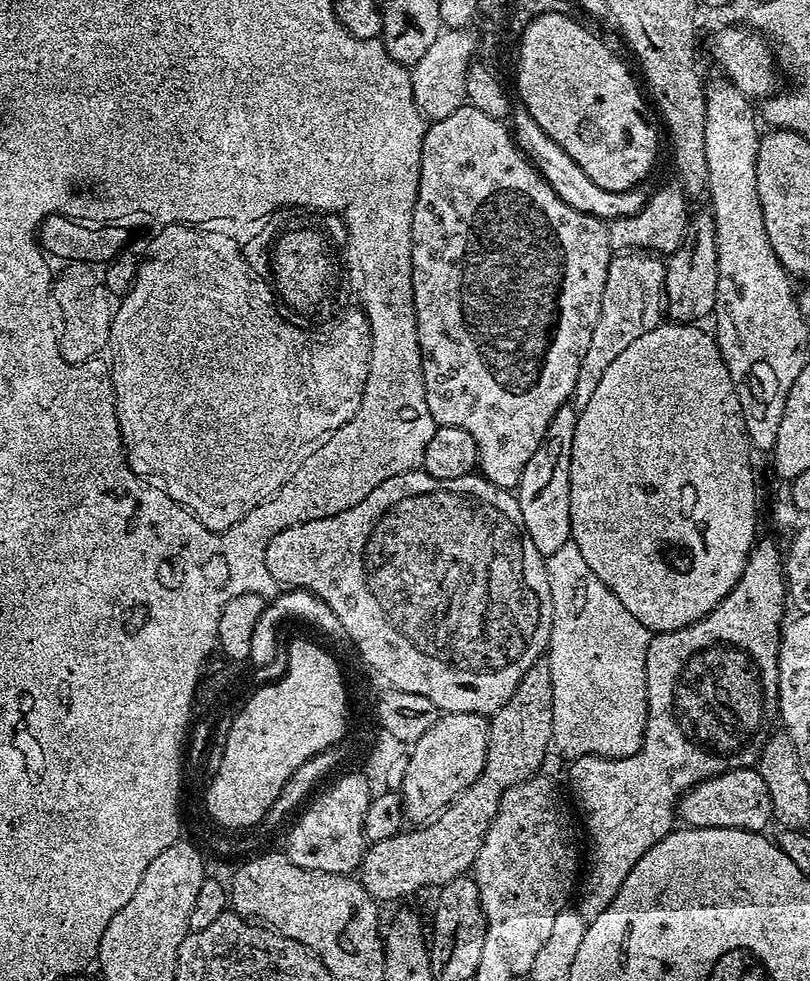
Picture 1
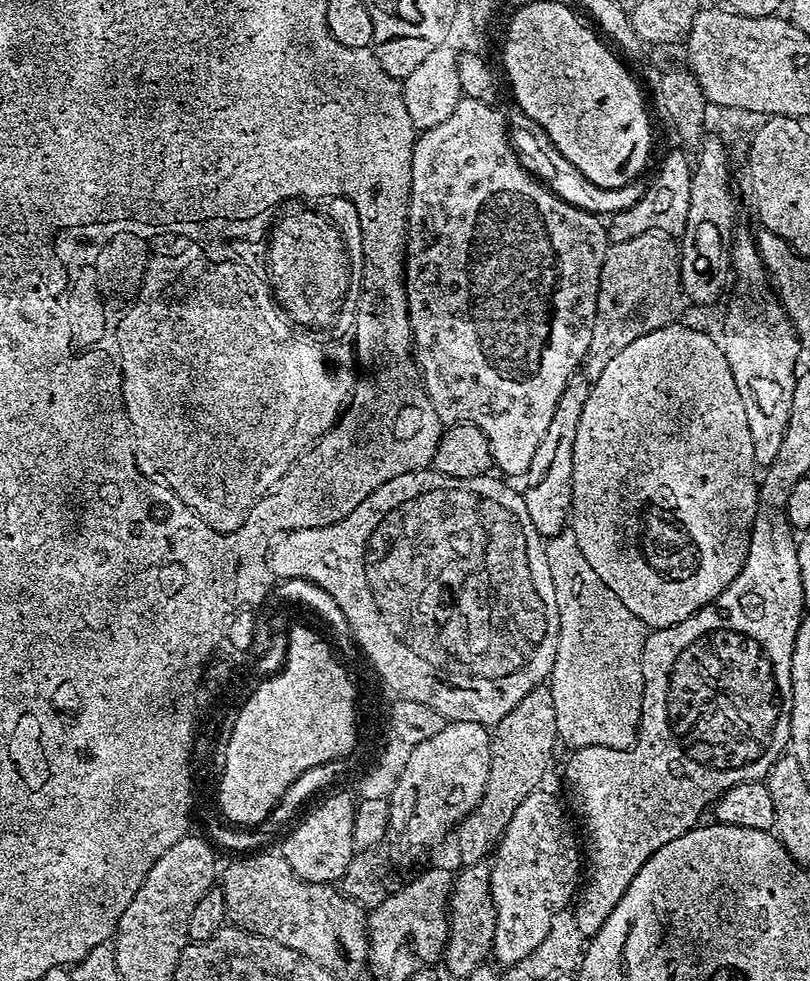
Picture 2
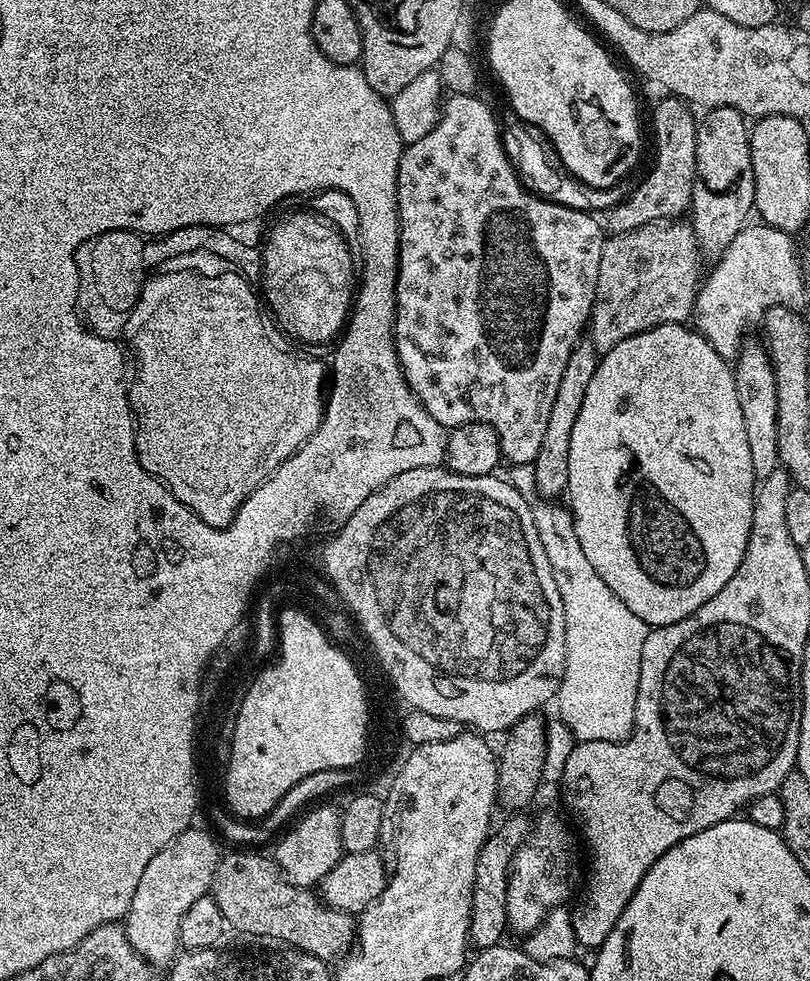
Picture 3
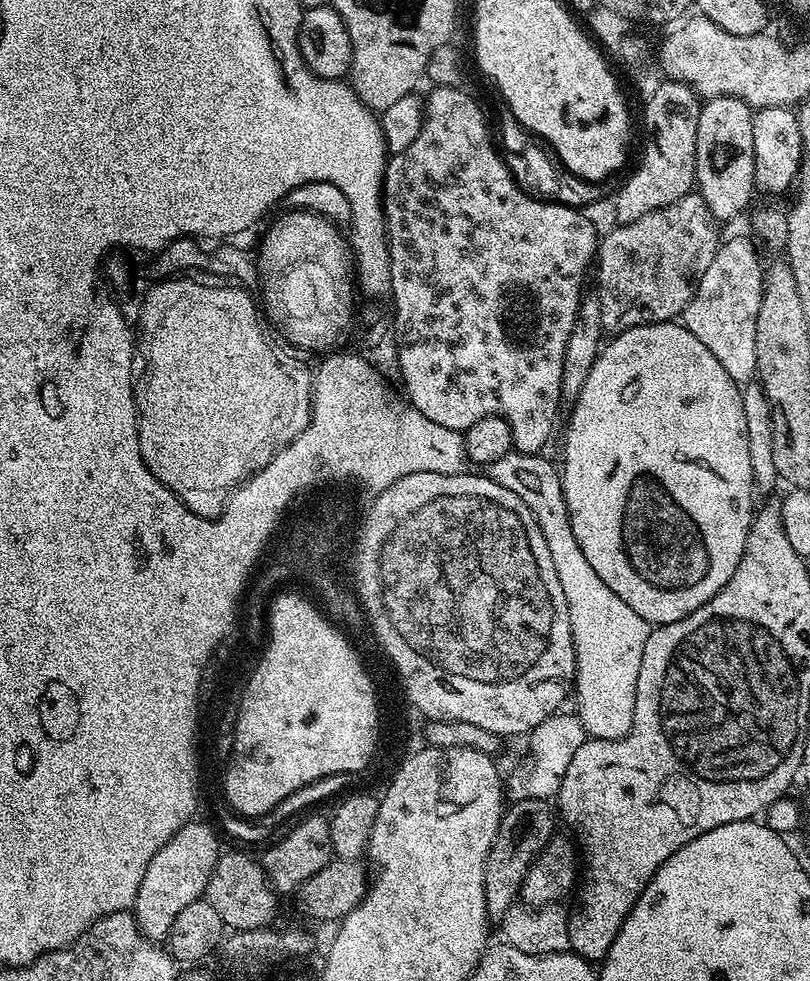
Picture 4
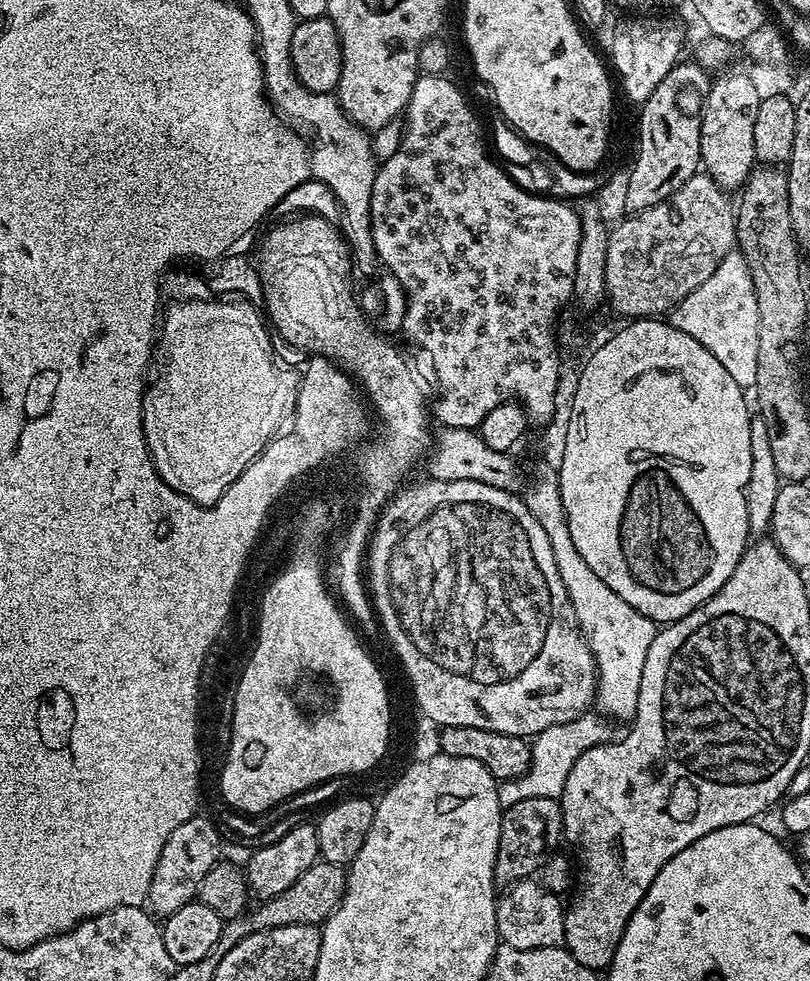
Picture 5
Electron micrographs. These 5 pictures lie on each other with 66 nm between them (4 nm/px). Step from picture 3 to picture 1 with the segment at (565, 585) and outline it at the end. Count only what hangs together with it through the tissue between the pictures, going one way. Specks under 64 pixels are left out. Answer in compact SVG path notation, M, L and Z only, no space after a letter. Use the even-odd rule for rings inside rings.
M566 543L546 557L548 581L552 591L552 633L546 659L554 686L554 726L552 742L555 751L565 752L568 758L578 756L609 756L611 760L635 756L640 751L648 717L646 690L646 650L650 633L618 598L586 566L582 550L574 543Z

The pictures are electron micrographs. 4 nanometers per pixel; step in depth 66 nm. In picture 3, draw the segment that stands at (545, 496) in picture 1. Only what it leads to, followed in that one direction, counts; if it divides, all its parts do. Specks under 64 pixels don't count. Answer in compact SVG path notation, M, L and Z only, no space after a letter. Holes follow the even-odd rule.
M581 338L570 350L570 358L566 358L566 367L562 369L562 378L558 381L558 394L554 394L554 407L550 409L550 418L546 421L546 435L542 437L542 450L538 450L536 463L532 465L536 478L536 492L539 495L552 496L544 498L560 498L568 491L568 459L570 458L570 434L574 434L574 422L578 422L578 410L582 410L582 402L586 399L586 389L594 378L594 370L598 363L596 347L591 339Z

